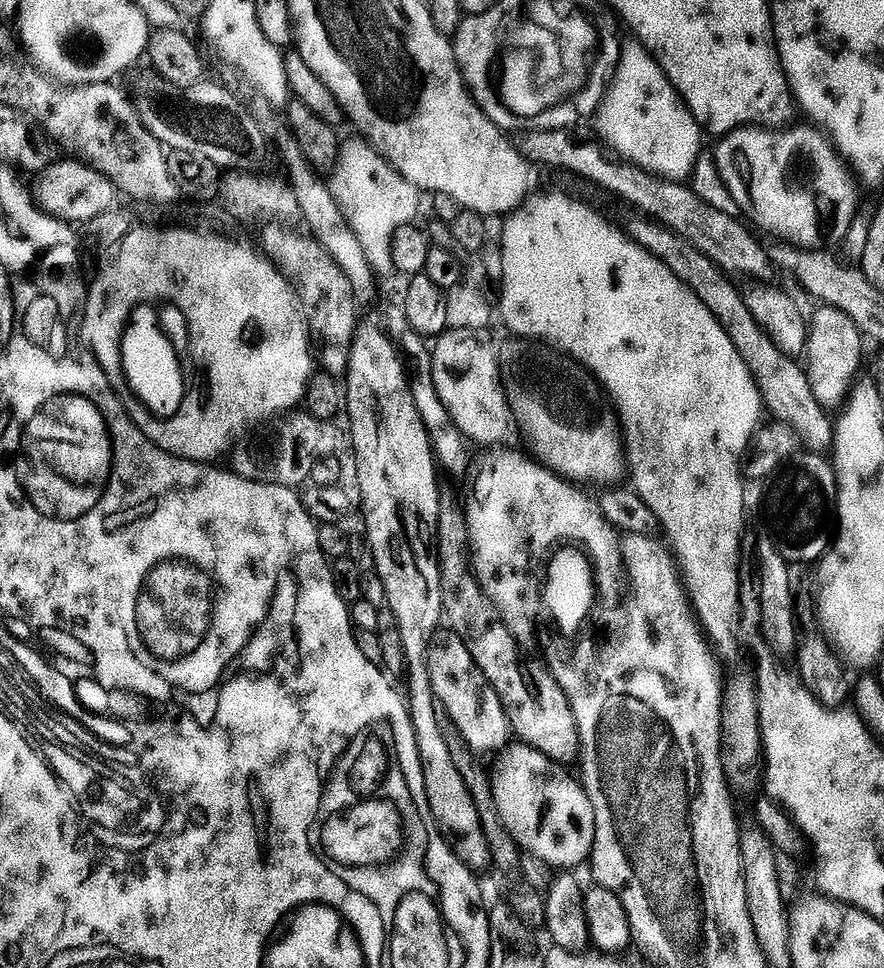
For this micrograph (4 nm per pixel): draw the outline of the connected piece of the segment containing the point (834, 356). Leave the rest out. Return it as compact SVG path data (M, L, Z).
M822 306L812 318L807 329L808 364L806 371L811 384L811 392L826 410L839 407L847 397L853 380L861 371L862 342L864 335L852 318L839 309Z

